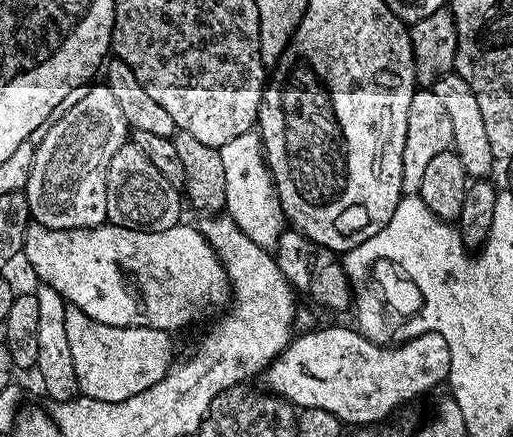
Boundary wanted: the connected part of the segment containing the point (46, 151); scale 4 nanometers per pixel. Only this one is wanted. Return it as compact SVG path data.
M104 83L90 84L80 96L64 112L54 116L48 128L40 134L41 142L36 142L30 178L27 179L23 190L29 204L30 218L51 231L55 229L88 231L94 229L96 225L106 224L107 167L111 167L115 151L119 151L119 147L127 144L127 138L131 133L127 119L123 119L123 110L119 108L119 102Z

